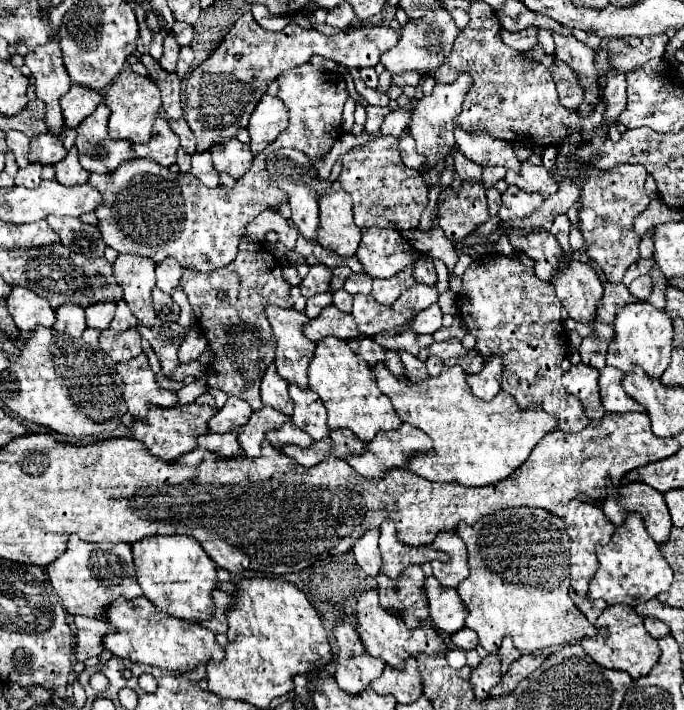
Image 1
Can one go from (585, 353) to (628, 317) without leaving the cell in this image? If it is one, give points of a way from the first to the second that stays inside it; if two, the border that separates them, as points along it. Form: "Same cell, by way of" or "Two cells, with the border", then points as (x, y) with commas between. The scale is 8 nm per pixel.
Two cells, with the border (606, 366), (606, 355), (610, 343), (612, 342), (615, 331), (615, 325), (613, 323)

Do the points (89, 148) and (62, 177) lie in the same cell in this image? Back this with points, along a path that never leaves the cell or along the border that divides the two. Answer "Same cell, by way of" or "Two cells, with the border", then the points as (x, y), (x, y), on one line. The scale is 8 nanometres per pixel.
Two cells, with the border (75, 146), (78, 148), (79, 151), (80, 165), (82, 165), (83, 168), (86, 168), (91, 174)

